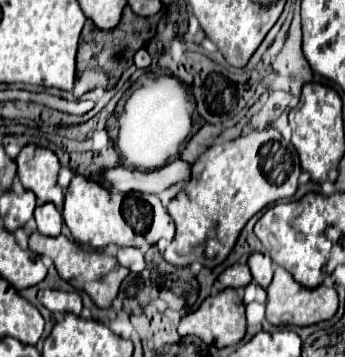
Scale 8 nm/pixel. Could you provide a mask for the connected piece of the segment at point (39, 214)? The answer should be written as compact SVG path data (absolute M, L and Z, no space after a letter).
M40 204L34 212L38 232L46 236L58 236L62 228L62 212L54 204Z

